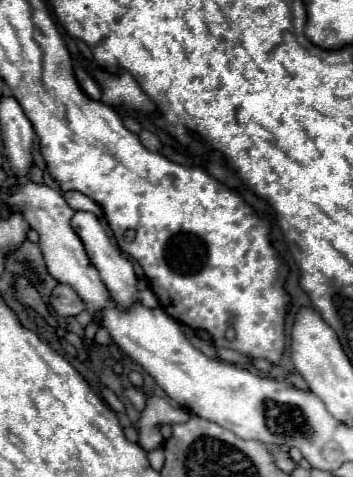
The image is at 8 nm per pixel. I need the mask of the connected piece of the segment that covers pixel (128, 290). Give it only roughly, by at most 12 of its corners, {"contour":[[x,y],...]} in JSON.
{"contour":[[77,211],[71,225],[83,241],[111,297],[121,307],[135,299],[159,301],[137,291],[129,259],[111,243],[93,213]]}

